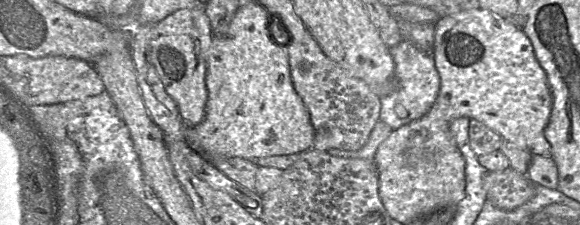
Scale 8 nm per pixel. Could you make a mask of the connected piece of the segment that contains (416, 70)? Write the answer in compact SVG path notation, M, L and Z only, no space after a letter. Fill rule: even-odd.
M401 41L390 48L395 63L396 88L388 95L380 98L381 110L379 120L389 125L393 130L407 125L413 120L424 116L435 103L440 89L440 77L435 66L432 53L427 53L408 41ZM400 105L407 111L405 118L399 118L395 112Z

